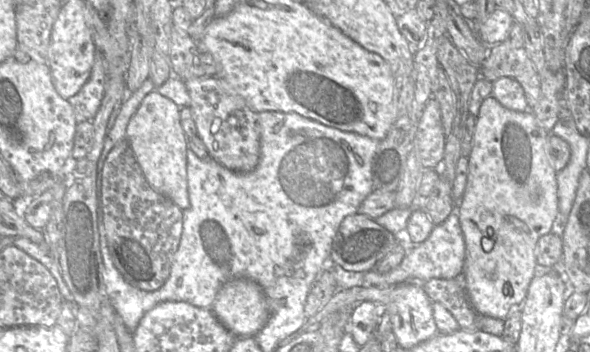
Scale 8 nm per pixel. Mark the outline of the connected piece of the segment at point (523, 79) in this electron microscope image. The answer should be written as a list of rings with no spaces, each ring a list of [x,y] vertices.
[[[508,39],[489,48],[481,65],[481,78],[490,82],[510,77],[522,86],[529,109],[539,101],[541,83],[539,74],[525,47],[516,47]]]

